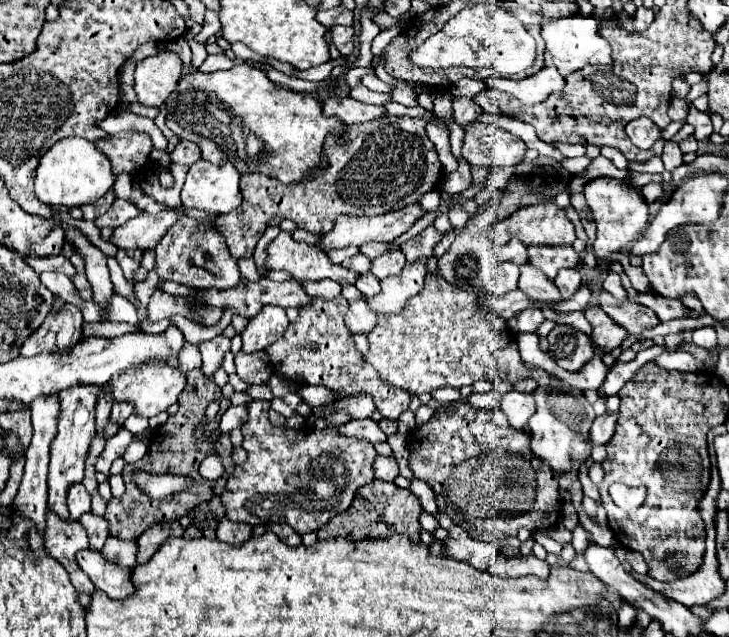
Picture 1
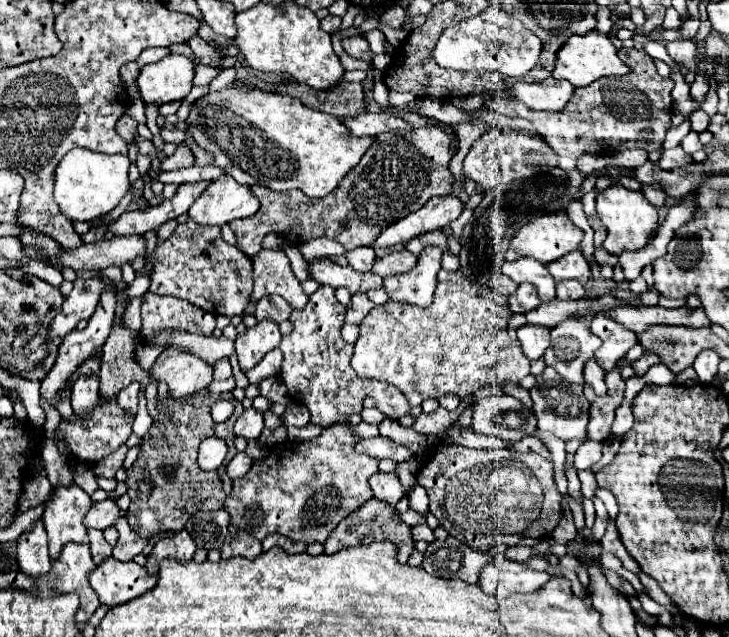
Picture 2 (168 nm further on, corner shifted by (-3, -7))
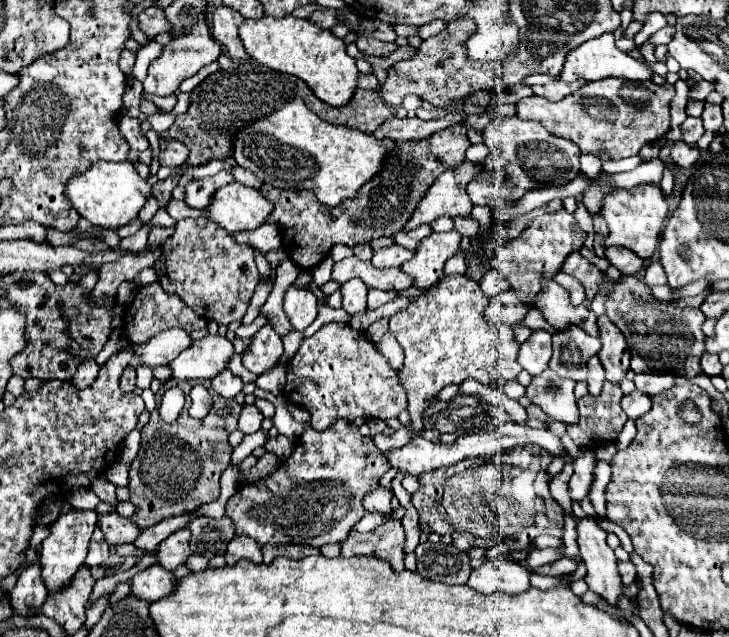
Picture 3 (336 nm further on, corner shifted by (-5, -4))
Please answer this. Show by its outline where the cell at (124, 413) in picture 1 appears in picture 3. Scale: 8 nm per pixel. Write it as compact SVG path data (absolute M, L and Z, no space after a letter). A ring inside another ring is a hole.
M128 367L120 379L120 389L124 393L132 393L136 389L136 371L132 367Z

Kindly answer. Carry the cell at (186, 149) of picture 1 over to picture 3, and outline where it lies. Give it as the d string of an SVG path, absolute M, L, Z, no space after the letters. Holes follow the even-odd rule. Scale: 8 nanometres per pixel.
M168 141L166 149L160 153L160 165L182 165L188 159L188 147L180 141Z

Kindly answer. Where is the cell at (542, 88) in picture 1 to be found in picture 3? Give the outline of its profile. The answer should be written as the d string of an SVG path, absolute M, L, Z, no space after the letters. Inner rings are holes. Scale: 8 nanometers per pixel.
M554 79L554 81L548 81L546 85L532 85L532 91L534 95L538 97L544 97L548 101L562 101L566 95L574 93L578 89L580 83L564 83L560 79Z

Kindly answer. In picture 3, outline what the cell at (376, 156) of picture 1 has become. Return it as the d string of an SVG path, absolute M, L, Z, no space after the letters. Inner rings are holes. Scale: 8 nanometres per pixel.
M454 125L436 133L436 137L426 137L424 141L402 141L396 143L384 157L384 165L376 177L362 185L362 193L342 201L336 207L322 205L314 193L298 189L280 189L268 183L262 185L260 193L274 203L272 213L266 223L274 223L282 231L282 247L288 257L304 271L314 269L336 243L358 245L370 243L378 237L394 237L402 231L420 199L428 187L442 175L446 169L456 169L464 163L464 153L470 147L464 125Z

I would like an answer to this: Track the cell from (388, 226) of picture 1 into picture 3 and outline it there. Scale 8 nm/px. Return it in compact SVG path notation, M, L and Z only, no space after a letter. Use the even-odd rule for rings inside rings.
M464 161L458 169L444 171L436 179L436 185L428 189L428 195L424 197L424 201L420 201L404 231L412 231L418 225L432 223L438 217L468 217L472 211L472 203L466 195L466 185L480 171L480 165L474 165L470 161Z

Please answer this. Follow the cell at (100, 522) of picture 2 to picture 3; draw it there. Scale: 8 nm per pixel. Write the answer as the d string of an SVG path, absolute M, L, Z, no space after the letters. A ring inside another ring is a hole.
M116 511L100 515L98 527L104 531L104 537L106 537L108 545L132 543L140 533L140 529L128 517L120 517Z

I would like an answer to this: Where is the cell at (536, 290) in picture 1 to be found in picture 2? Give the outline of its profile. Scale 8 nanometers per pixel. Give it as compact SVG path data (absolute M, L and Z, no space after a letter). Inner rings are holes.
M520 284L518 290L508 298L508 308L512 314L526 314L538 306L538 294L532 284Z

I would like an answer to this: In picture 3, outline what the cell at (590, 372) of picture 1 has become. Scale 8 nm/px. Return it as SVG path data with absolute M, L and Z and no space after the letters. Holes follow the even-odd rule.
M592 357L588 361L588 391L592 395L598 395L602 391L602 383L604 383L604 369L598 357Z

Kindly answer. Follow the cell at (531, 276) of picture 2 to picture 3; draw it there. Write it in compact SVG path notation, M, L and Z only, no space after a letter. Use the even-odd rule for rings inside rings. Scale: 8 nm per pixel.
M542 277L540 279L542 289L536 293L536 309L544 315L544 319L554 325L556 329L566 329L568 325L578 325L582 327L588 335L598 337L598 327L596 327L596 315L590 309L590 301L586 299L582 305L574 307L570 303L568 291L560 287L552 277Z

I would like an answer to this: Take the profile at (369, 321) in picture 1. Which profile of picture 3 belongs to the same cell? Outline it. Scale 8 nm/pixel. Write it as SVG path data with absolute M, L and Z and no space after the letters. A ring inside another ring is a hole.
M352 279L352 281L344 283L340 289L342 289L342 309L346 309L350 315L356 315L356 313L362 313L368 309L368 305L366 305L368 287L364 285L364 281Z

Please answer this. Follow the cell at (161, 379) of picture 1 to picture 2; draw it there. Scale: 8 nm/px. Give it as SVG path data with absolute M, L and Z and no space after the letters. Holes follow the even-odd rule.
M168 346L150 368L150 374L156 378L156 382L168 384L174 398L190 396L208 388L212 382L212 372L212 364L176 346Z

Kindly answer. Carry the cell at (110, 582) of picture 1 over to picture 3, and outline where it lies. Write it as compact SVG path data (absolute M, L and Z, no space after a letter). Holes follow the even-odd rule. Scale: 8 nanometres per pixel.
M150 565L130 579L130 593L144 601L156 601L172 593L174 585L176 577L170 571L164 571L160 565Z

